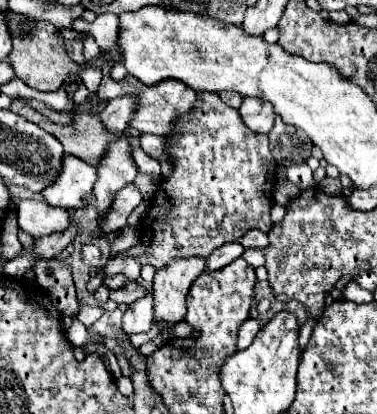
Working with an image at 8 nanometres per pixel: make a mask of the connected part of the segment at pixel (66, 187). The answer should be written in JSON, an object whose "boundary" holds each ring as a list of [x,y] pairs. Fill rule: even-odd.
{"boundary":[[[64,156],[58,180],[40,194],[46,204],[76,210],[88,206],[96,182],[96,168],[76,156]]]}

